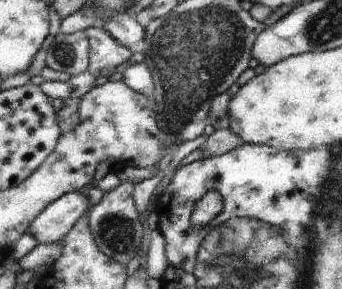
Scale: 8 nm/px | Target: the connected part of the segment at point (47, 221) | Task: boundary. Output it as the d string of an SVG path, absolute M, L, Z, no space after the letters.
M85 191L66 194L32 222L29 232L38 245L60 243L91 207Z

